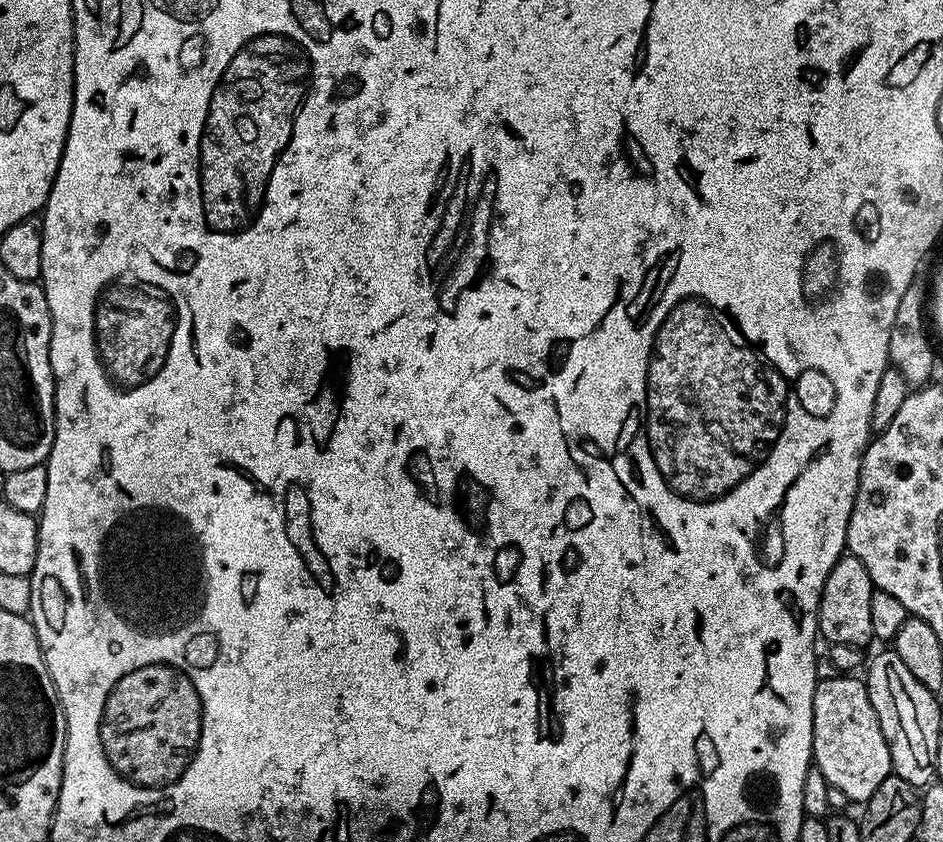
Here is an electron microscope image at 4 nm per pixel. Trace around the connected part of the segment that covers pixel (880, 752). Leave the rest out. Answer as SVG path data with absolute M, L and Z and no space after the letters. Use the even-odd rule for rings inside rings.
M832 674L829 680L821 679L817 683L812 707L812 759L814 767L826 778L829 788L842 790L850 802L867 802L885 778L893 775L893 770L890 746L886 746L878 714L874 714L874 706L870 706L868 685L858 677L856 674Z

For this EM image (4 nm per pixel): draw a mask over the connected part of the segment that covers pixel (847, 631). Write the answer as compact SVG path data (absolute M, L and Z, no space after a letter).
M851 554L841 556L840 561L830 570L826 578L826 586L820 599L820 615L818 617L818 632L825 636L828 644L845 644L863 649L864 644L873 643L872 627L870 626L870 598L874 585L870 574L866 574L866 566L858 562Z

